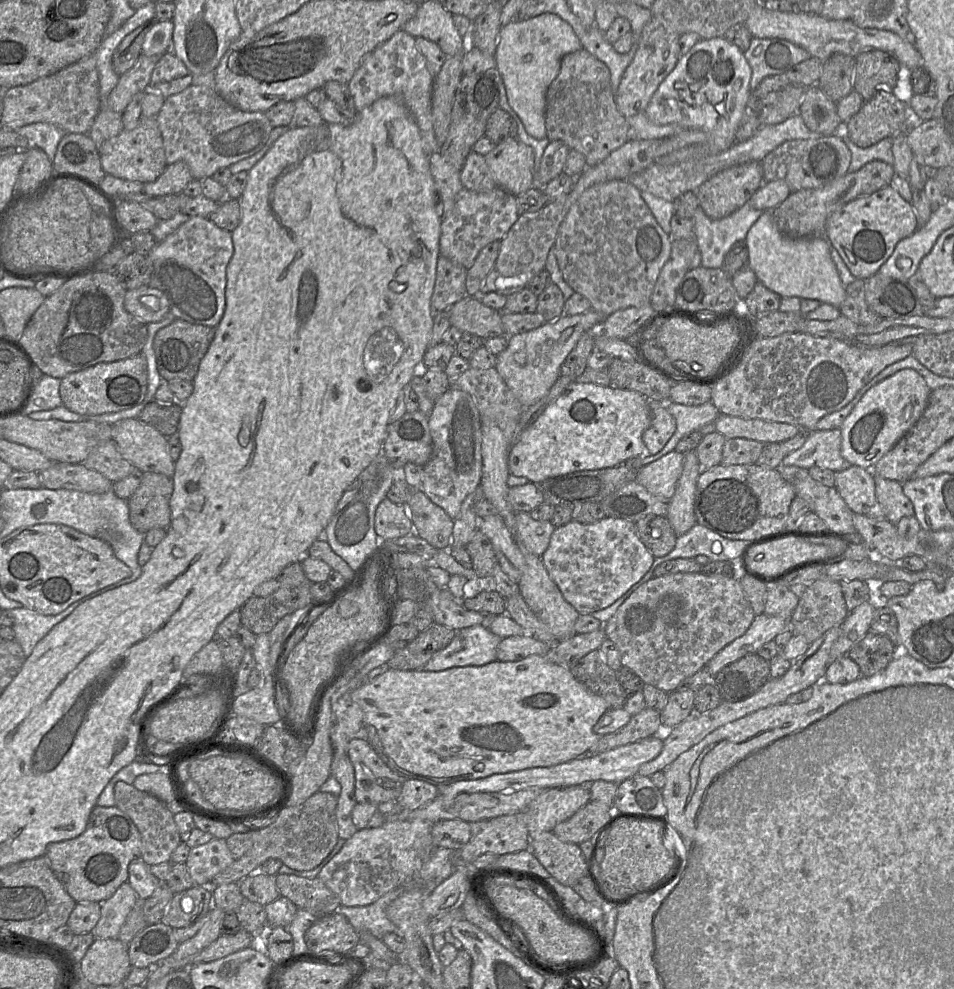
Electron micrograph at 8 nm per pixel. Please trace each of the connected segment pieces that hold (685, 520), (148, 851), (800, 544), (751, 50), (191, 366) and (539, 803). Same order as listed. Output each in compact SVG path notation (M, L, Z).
M695 450L684 455L683 470L675 493L668 502L666 516L677 537L684 535L698 523L695 516L696 485L702 468Z
M124 781L115 784L114 799L115 805L131 818L140 832L142 839L140 858L149 866L170 862L171 854L181 842L181 837L169 805Z
M787 537L751 548L747 564L754 571L772 575L798 566L842 559L848 548L833 538L814 538L811 544L807 540Z
M752 37L749 48L743 54L752 70L751 92L766 77L786 74L793 66L811 57L804 48L779 38Z
M177 318L169 325L158 330L154 337L153 349L157 370L162 380L164 382L172 380L192 382L213 337L214 328L200 324L192 324Z
M588 785L551 788L533 800L524 813L530 839L553 832L554 827L590 802Z

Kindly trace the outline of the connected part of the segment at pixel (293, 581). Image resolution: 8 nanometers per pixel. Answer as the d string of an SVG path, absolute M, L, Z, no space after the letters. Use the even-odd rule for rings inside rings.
M300 561L289 564L277 579L279 588L274 593L266 597L253 595L240 607L241 624L255 635L269 634L286 615L292 614L292 620L316 604L310 591L312 582L306 577Z

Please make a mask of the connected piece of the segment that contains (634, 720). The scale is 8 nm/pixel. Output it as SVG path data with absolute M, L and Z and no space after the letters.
M646 707L631 717L629 722L614 733L601 736L587 755L596 755L619 746L651 737L662 730L661 713Z

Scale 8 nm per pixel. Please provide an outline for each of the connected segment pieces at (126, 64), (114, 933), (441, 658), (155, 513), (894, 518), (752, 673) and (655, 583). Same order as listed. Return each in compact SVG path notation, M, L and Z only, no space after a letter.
M146 23L128 34L115 50L112 58L113 70L121 76L132 69L142 55L142 44L146 32L154 23Z
M124 882L115 890L111 897L102 901L100 903L100 918L91 931L94 938L118 938L120 929L133 909L137 898L135 890L128 882Z
M484 625L456 631L453 640L436 652L424 665L424 671L442 671L453 667L482 666L497 660L497 648L502 638Z
M143 473L141 484L127 500L130 522L142 533L153 528L167 529L171 521L172 476Z
M874 474L875 492L885 518L897 525L904 516L915 515L912 502L903 491L902 483Z
M748 654L723 668L712 678L723 701L743 700L770 679L770 665L757 654Z
M702 572L676 573L659 577L654 576L649 581L642 584L619 606L615 614L606 623L603 623L605 624L606 637L613 641L619 650L622 666L632 670L644 684L651 684L666 693L676 690L686 678L689 678L704 668L719 651L735 639L744 635L751 626L756 615L746 599L739 579L740 578L724 575L706 575Z

